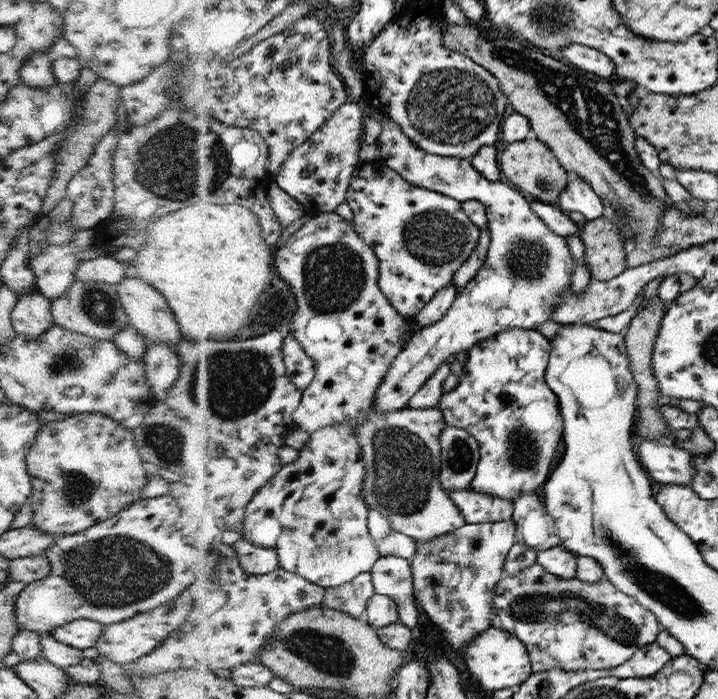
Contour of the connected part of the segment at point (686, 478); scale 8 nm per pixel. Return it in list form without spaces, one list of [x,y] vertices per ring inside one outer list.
[[[642,438],[638,445],[638,454],[656,485],[676,484],[690,489],[695,473],[691,452],[680,446]]]

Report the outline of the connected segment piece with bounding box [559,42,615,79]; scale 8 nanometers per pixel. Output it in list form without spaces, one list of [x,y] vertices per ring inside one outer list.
[[[569,42],[562,52],[559,53],[561,59],[572,63],[582,71],[587,71],[588,74],[599,76],[604,79],[615,72],[615,64],[599,50]]]

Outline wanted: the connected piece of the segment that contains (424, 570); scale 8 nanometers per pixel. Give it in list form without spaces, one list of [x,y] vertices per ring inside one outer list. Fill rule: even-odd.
[[[510,520],[468,524],[431,541],[419,541],[415,556],[417,604],[440,630],[441,642],[464,655],[471,640],[492,626],[495,588],[502,579],[509,550],[517,542],[517,524]]]

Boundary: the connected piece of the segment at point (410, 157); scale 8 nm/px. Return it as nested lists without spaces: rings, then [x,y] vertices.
[[[389,116],[386,117],[383,126],[382,134],[377,142],[383,152],[382,160],[390,168],[401,172],[401,175],[412,184],[446,193],[446,196],[454,197],[462,204],[465,200],[478,200],[485,204],[488,210],[486,227],[489,230],[490,244],[484,264],[478,269],[476,276],[458,292],[446,316],[440,322],[423,328],[414,335],[414,340],[410,342],[406,351],[394,361],[382,389],[378,391],[377,400],[374,401],[376,402],[374,405],[376,414],[388,414],[394,410],[409,409],[411,400],[422,391],[422,388],[426,387],[430,378],[442,369],[442,364],[447,362],[448,357],[458,355],[460,352],[468,352],[480,341],[490,339],[509,328],[537,330],[538,326],[548,322],[553,316],[553,308],[559,304],[561,292],[571,288],[572,273],[577,265],[567,240],[555,233],[537,215],[531,204],[528,204],[528,200],[518,190],[512,190],[504,182],[488,180],[477,171],[469,159],[440,156],[421,149],[414,144],[410,136],[406,135],[402,125]]]

